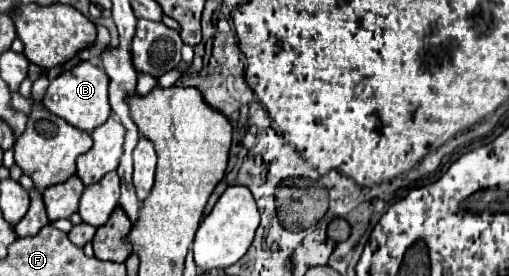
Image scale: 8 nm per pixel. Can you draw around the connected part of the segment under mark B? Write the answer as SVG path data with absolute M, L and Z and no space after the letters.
M81 61L79 65L63 71L49 83L49 89L43 97L43 105L51 113L63 117L73 127L91 133L95 127L103 125L111 115L111 107L107 101L107 87L109 87L107 73L89 61Z

